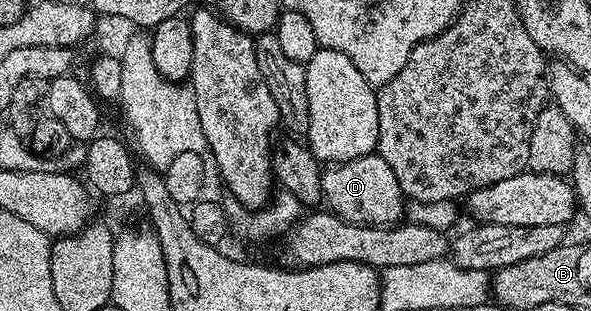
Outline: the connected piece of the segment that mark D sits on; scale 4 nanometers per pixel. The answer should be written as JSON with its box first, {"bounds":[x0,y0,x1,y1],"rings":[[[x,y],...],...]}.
{"bounds":[321,153,403,225],"rings":[[[376,153],[345,163],[326,162],[321,168],[322,200],[332,214],[348,223],[366,225],[393,225],[402,218],[403,196],[401,186],[391,173],[391,165]]]}

